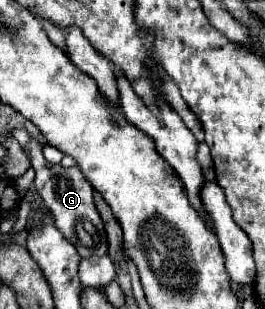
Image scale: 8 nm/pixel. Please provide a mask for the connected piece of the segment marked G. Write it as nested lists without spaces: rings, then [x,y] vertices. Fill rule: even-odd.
[[[35,139],[29,141],[29,157],[31,165],[35,169],[35,189],[39,197],[43,199],[45,207],[53,213],[55,225],[61,229],[67,241],[71,241],[81,257],[93,257],[93,255],[105,255],[109,251],[107,245],[107,233],[103,227],[103,221],[95,209],[93,203],[93,187],[85,179],[85,175],[75,169],[75,173],[63,173],[61,165],[51,165],[43,157],[43,145]]]

